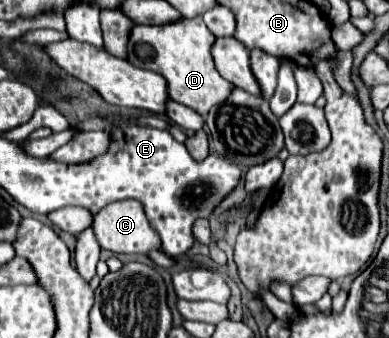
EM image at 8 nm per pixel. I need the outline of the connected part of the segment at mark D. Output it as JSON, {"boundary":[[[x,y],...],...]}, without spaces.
{"boundary":[[[200,16],[190,20],[182,18],[162,26],[134,26],[134,30],[130,30],[128,62],[162,74],[168,82],[168,94],[174,102],[196,110],[200,116],[206,116],[212,106],[224,102],[234,90],[234,84],[224,80],[214,66],[210,54],[214,40],[216,38],[208,32]]]}

